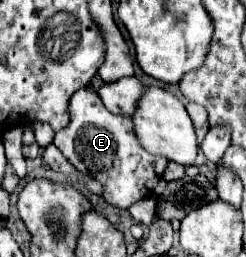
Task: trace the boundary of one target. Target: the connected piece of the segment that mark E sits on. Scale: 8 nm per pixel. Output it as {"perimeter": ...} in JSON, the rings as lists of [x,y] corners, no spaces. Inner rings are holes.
{"perimeter":[[[84,87],[70,99],[70,123],[66,129],[54,135],[54,145],[64,157],[76,165],[78,171],[98,179],[104,185],[104,199],[116,207],[128,209],[132,203],[148,197],[168,165],[168,159],[156,157],[140,147],[132,119],[124,115],[112,115],[96,91]]]}

